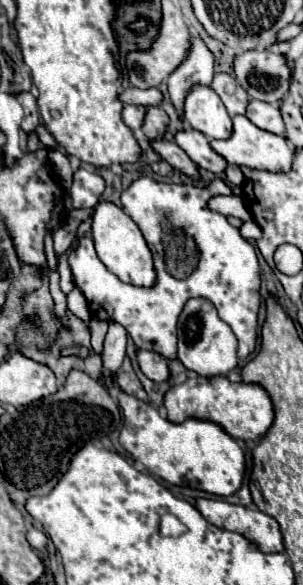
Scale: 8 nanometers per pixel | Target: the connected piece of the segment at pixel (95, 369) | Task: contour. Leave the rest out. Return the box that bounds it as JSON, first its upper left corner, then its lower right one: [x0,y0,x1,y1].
[84,353,104,379]

